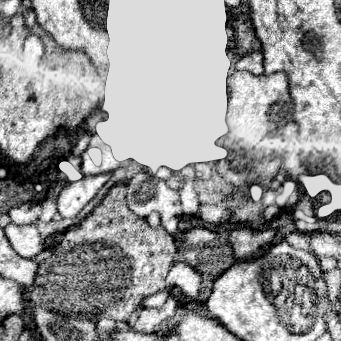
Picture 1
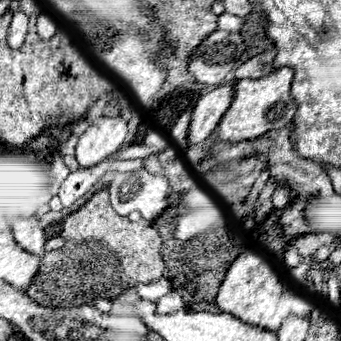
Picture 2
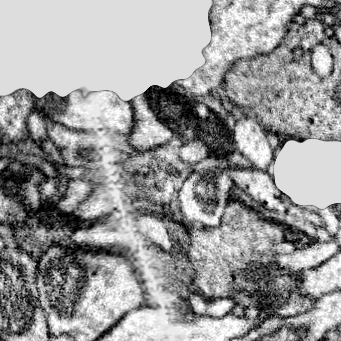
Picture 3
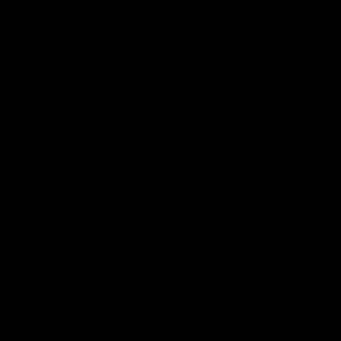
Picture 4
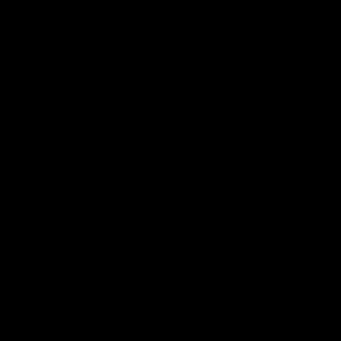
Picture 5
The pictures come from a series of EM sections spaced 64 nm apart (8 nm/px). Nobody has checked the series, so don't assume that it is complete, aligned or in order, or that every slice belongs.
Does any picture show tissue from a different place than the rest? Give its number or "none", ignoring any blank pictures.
none

